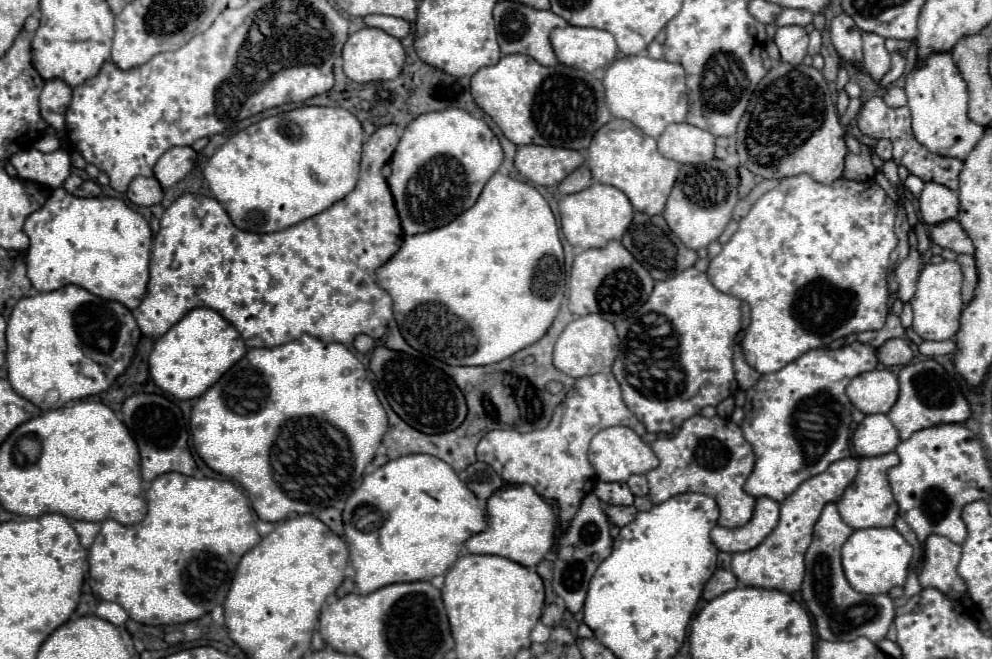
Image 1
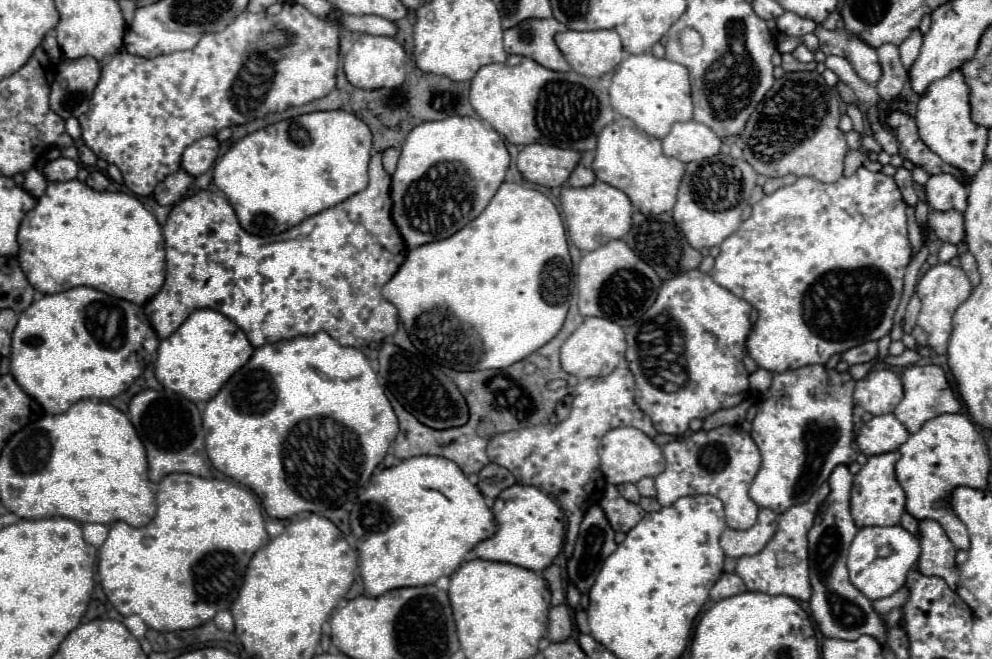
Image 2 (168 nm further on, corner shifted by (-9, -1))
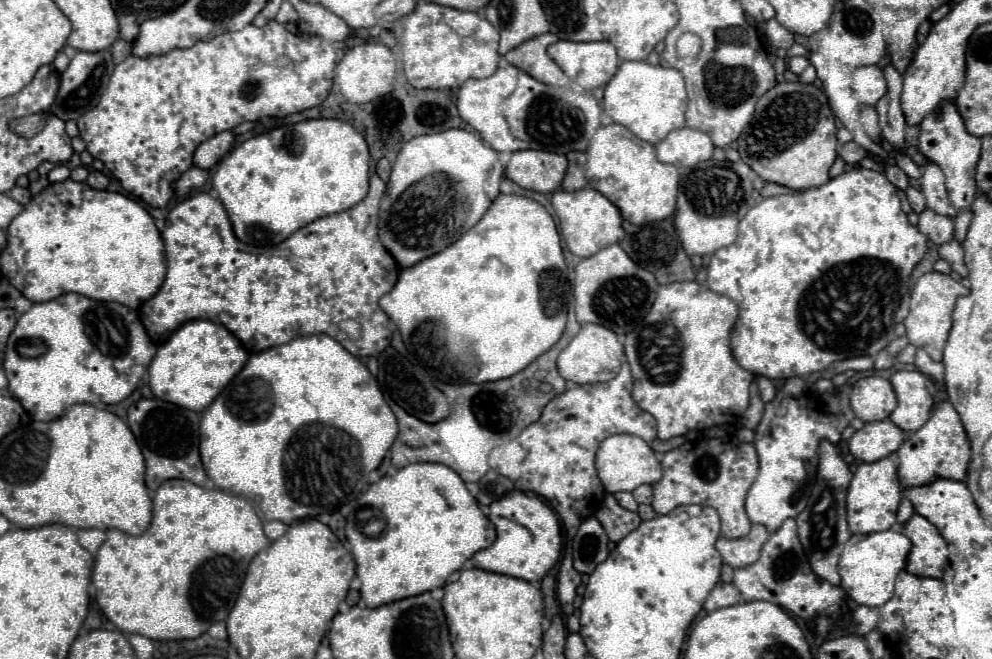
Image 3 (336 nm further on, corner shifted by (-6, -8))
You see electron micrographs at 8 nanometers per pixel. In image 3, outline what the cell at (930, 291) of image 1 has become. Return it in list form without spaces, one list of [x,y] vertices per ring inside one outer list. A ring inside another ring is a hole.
[[[937,271],[925,273],[923,277],[917,279],[913,293],[912,291],[910,293],[911,309],[905,319],[905,327],[907,327],[909,341],[915,347],[925,349],[933,361],[941,361],[941,357],[943,357],[943,347],[947,341],[947,333],[951,329],[951,313],[953,313],[955,301],[967,293],[969,293],[969,289],[961,281],[955,281],[951,275],[943,275]]]

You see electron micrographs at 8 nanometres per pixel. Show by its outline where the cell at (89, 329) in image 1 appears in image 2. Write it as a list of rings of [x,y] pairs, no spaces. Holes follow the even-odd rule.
[[[76,286],[66,292],[42,296],[42,300],[32,302],[30,308],[20,314],[12,332],[10,372],[18,386],[30,398],[38,400],[48,414],[64,414],[78,400],[108,400],[124,392],[142,374],[152,354],[158,350],[158,344],[160,340],[140,306],[88,286]]]

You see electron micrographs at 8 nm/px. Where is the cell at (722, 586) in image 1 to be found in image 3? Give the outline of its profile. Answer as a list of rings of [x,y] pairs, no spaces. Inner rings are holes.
[[[719,581],[715,585],[715,589],[709,593],[703,607],[705,607],[705,611],[715,611],[715,609],[729,607],[729,605],[735,605],[735,603],[741,603],[741,601],[743,601],[743,597],[741,597],[739,589],[733,583]]]

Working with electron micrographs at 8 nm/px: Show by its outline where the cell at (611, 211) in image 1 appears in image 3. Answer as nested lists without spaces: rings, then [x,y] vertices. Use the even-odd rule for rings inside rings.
[[[585,187],[579,191],[555,191],[551,205],[559,217],[559,227],[561,227],[561,235],[565,239],[565,245],[569,247],[569,251],[577,257],[591,257],[595,255],[595,251],[601,251],[605,245],[611,243],[621,243],[623,241],[623,217],[619,213],[619,209],[599,191]]]

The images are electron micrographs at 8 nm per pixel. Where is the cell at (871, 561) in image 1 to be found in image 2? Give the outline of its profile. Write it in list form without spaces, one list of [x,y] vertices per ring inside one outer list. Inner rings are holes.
[[[902,526],[860,528],[848,552],[850,582],[870,600],[892,596],[896,590],[904,586],[906,574],[916,564],[918,556],[920,556],[920,540]]]

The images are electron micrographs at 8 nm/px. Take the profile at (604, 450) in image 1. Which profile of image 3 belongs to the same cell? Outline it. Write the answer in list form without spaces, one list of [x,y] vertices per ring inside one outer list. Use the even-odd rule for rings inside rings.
[[[611,435],[607,437],[599,449],[597,449],[597,473],[603,483],[603,487],[609,493],[619,493],[619,491],[633,491],[643,483],[657,483],[663,477],[661,463],[655,459],[653,449],[635,435]]]

